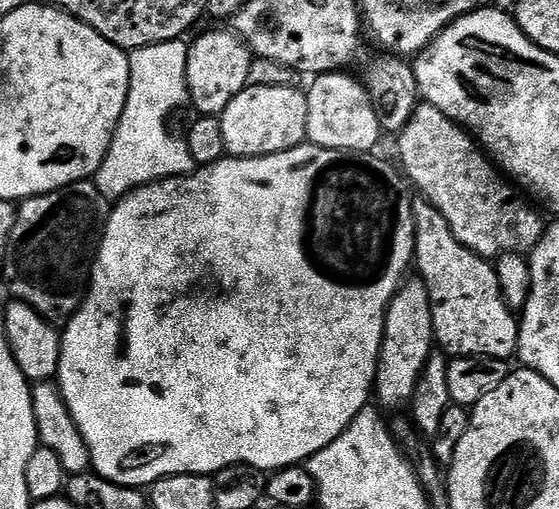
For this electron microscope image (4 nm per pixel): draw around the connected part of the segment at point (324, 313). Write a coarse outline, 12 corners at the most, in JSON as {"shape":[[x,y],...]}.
{"shape":[[305,142],[111,205],[60,396],[93,473],[303,465],[384,284],[300,253]]}

